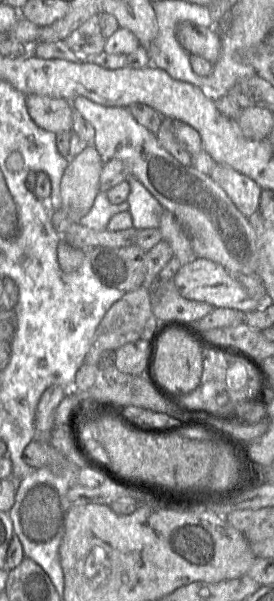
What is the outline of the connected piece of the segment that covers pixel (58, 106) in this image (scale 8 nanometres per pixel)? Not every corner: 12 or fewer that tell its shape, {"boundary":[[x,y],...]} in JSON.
{"boundary":[[26,95],[28,113],[40,128],[72,131],[70,101]]}

